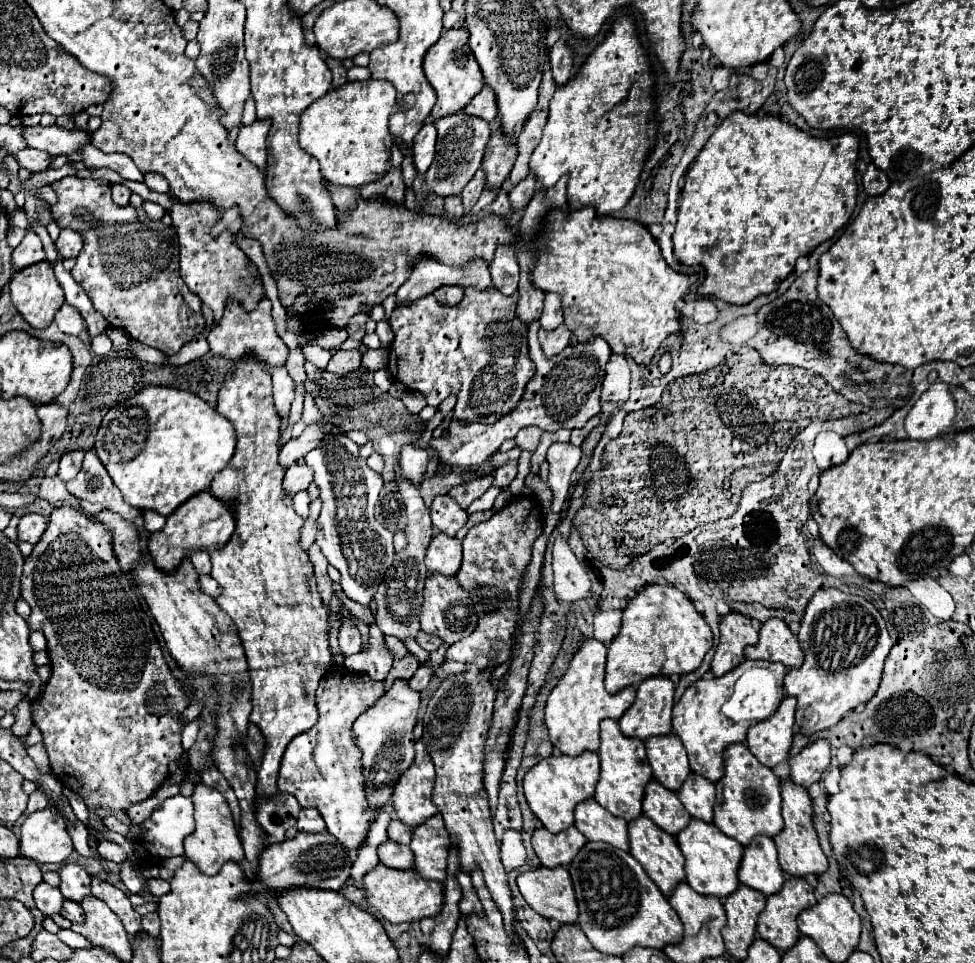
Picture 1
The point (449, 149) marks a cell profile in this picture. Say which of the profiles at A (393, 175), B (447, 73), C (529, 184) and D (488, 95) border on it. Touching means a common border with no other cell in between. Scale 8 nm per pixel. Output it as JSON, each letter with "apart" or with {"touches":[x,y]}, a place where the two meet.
{"A":"apart","B":{"touches":[448,114]},"C":"apart","D":{"touches":[477,116]}}

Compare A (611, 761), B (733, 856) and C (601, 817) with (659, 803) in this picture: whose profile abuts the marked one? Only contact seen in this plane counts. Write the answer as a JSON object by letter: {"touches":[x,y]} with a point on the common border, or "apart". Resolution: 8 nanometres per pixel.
{"A":{"touches":[643,796]},"B":{"touches":[683,828]},"C":"apart"}

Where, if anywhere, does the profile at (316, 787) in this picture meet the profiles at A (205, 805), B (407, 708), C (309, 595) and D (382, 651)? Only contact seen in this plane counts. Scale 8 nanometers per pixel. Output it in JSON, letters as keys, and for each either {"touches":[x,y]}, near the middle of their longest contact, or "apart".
{"A":"apart","B":{"touches":[360,752]},"C":{"touches":[302,732]},"D":{"touches":[362,672]}}

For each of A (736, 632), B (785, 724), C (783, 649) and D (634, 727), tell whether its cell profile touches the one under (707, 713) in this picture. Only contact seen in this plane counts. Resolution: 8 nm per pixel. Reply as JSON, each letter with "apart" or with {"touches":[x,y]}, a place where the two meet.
{"A":{"touches":[730,670]},"B":{"touches":[747,733]},"C":{"touches":[768,660]},"D":{"touches":[672,718]}}

